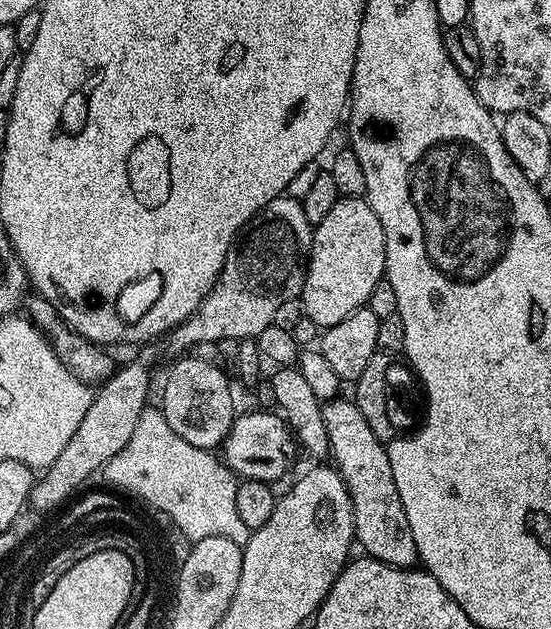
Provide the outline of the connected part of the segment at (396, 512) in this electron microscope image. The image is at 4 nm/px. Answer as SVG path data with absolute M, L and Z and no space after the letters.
M335 399L327 401L322 406L324 427L328 427L329 456L334 457L333 464L342 474L344 483L348 487L348 495L352 499L354 512L354 535L357 544L362 545L361 552L367 557L374 557L377 561L388 563L392 567L413 569L419 564L416 542L412 539L412 527L408 527L408 515L404 515L404 503L400 503L400 491L396 491L396 479L392 479L392 463L388 463L386 445L376 439L372 427L360 415L360 407L356 407L353 400Z

